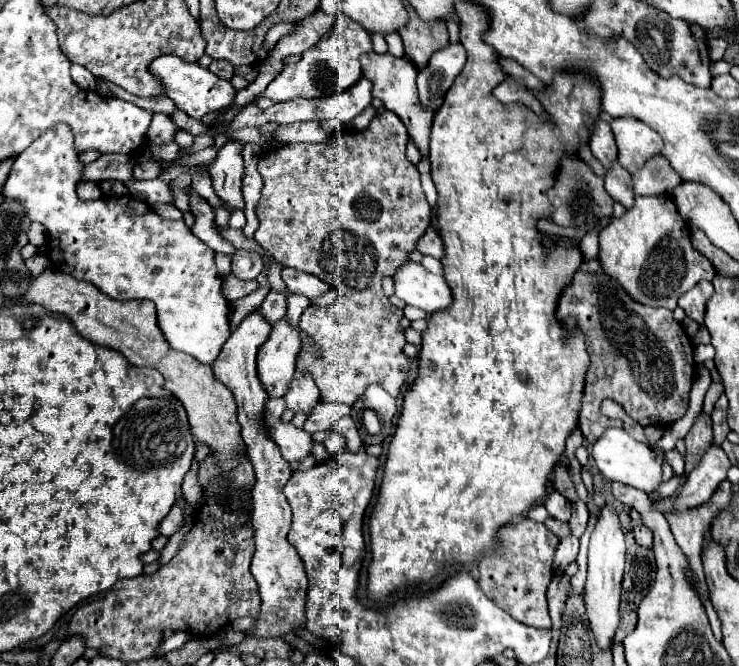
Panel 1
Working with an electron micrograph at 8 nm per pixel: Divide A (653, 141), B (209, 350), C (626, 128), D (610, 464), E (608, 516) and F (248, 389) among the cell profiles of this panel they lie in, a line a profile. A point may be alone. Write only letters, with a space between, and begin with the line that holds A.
A C
B
D
E
F

